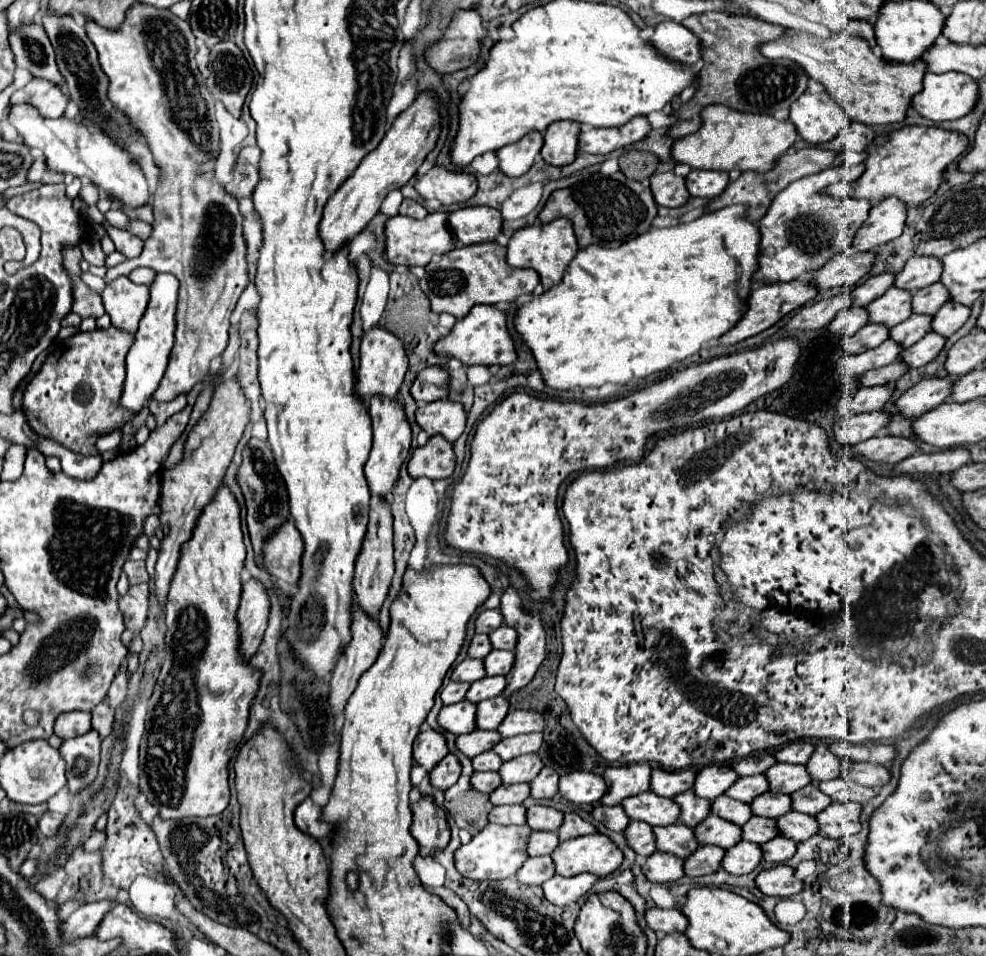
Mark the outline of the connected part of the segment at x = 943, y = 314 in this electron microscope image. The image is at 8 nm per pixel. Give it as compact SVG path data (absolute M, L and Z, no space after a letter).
M947 301L935 315L931 329L943 337L951 337L969 317L969 307L957 305L953 301Z

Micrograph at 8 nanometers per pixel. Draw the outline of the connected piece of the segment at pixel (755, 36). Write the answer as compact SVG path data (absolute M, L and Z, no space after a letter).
M709 11L687 17L681 21L697 37L701 37L703 49L703 69L699 71L699 83L695 95L681 105L679 111L673 111L677 123L671 127L673 137L685 137L701 127L701 111L707 105L721 103L747 113L769 113L785 119L791 103L801 97L807 89L807 73L799 69L795 61L789 59L767 59L759 53L759 45L775 41L785 35L783 25L767 23L751 15L731 15L725 11Z

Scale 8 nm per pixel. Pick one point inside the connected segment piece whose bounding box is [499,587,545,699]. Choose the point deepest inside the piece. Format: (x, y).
(530, 650)

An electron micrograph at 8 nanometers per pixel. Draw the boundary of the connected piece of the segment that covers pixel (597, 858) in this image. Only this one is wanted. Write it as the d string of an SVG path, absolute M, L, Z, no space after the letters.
M593 833L559 843L551 853L551 859L555 871L563 877L573 877L585 871L597 877L607 877L621 865L623 853L607 835Z

